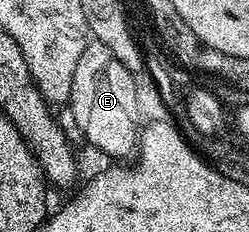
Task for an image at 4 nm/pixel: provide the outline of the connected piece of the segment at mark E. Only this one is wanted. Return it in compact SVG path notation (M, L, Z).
M89 40L80 55L79 64L73 73L72 93L68 100L70 115L82 135L98 151L111 155L111 160L122 161L125 155L135 154L140 122L138 123L138 93L135 74L114 55L102 42Z

